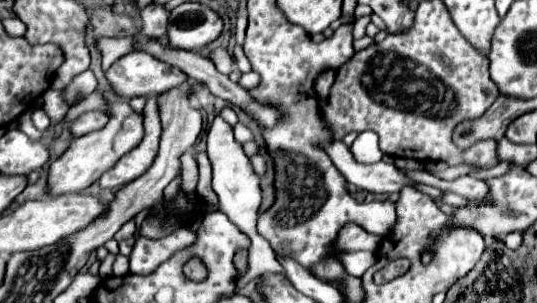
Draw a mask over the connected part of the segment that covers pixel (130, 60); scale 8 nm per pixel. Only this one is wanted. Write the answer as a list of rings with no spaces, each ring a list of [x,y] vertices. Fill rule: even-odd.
[[[138,51],[114,61],[104,75],[114,95],[124,99],[138,95],[152,97],[186,81],[186,75],[180,69]]]

